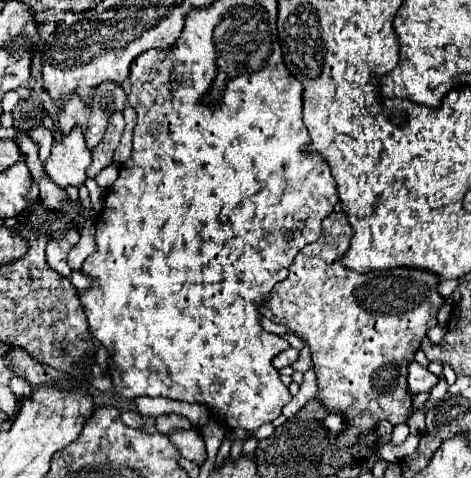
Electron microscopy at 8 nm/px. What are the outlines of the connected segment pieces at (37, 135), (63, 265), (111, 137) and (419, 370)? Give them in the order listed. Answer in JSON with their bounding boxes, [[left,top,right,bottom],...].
[[29,125,53,163],[47,233,79,277],[87,113,125,179],[407,363,439,393]]

